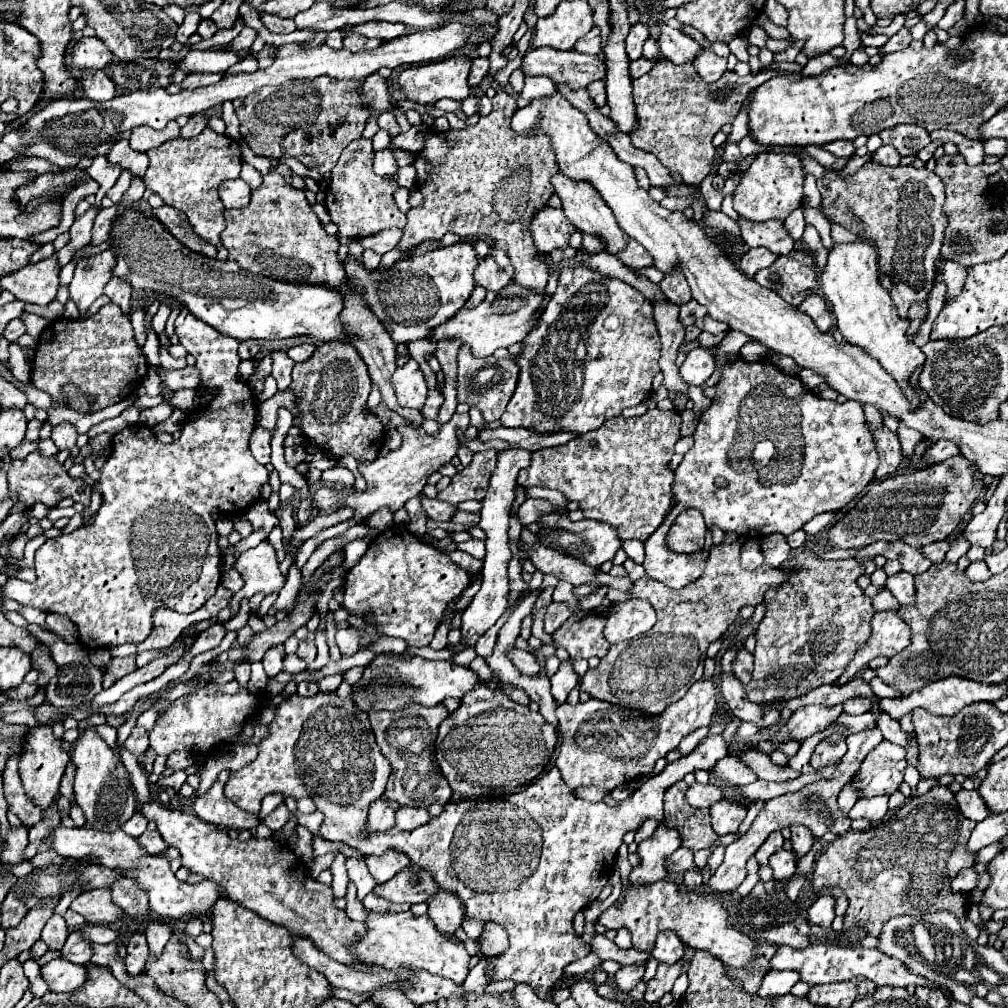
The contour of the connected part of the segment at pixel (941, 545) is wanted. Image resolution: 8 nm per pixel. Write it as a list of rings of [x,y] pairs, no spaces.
[[[941,540],[941,542],[933,542],[933,544],[925,546],[925,548],[923,548],[923,554],[925,554],[931,562],[943,562],[947,550],[949,550],[949,542],[947,542],[947,540]]]

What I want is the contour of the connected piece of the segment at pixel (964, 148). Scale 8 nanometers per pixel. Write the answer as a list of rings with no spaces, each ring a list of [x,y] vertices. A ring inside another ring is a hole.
[[[936,130],[930,132],[929,136],[932,140],[941,139],[942,144],[949,141],[955,144],[959,148],[959,152],[965,156],[965,160],[967,160],[969,166],[981,166],[983,164],[985,152],[983,152],[983,144],[981,142],[969,140],[969,138],[965,138],[965,136],[961,136],[957,132],[949,130]]]

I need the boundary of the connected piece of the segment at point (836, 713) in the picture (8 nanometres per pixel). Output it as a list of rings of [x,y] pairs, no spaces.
[[[843,704],[837,706],[803,706],[793,712],[789,724],[773,738],[773,742],[781,742],[783,736],[791,736],[793,740],[803,742],[805,738],[825,730],[833,720],[843,714]]]

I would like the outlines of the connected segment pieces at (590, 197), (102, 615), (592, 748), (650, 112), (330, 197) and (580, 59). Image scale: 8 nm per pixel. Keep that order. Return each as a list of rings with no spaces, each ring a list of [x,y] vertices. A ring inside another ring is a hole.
[[[557,172],[557,174],[551,178],[551,184],[553,184],[553,188],[555,188],[555,194],[561,198],[561,208],[563,208],[563,212],[565,212],[567,220],[571,220],[571,222],[577,226],[577,230],[599,236],[599,238],[605,242],[607,252],[611,252],[611,254],[617,254],[617,252],[625,246],[627,234],[617,226],[613,212],[611,212],[609,206],[603,202],[603,198],[597,194],[597,190],[593,190],[593,186],[589,186],[589,182],[575,182],[573,178]]]
[[[181,310],[177,316],[175,334],[179,336],[181,346],[197,358],[195,368],[201,374],[201,386],[217,390],[217,396],[209,406],[201,408],[195,418],[185,422],[181,438],[173,444],[159,442],[153,430],[141,424],[115,434],[113,452],[101,468],[101,480],[95,488],[103,494],[103,504],[95,516],[95,524],[47,540],[35,554],[35,582],[23,582],[9,576],[7,584],[1,588],[3,596],[19,604],[67,616],[77,626],[81,644],[89,650],[111,648],[125,642],[143,642],[153,628],[151,614],[159,606],[175,608],[181,614],[199,610],[209,596],[215,594],[221,582],[219,534],[211,510],[219,508],[223,514],[241,514],[261,498],[261,486],[269,480],[267,468],[257,464],[249,450],[249,436],[255,430],[257,408],[249,386],[237,378],[241,362],[237,356],[239,342],[225,334],[217,334],[209,324],[193,318],[189,310]]]
[[[713,678],[697,680],[689,688],[689,692],[679,702],[669,706],[661,716],[651,716],[651,714],[645,714],[641,710],[629,710],[623,706],[613,706],[609,702],[595,700],[595,698],[589,698],[587,702],[579,702],[575,706],[573,704],[561,704],[557,708],[561,746],[559,746],[559,756],[557,756],[555,764],[561,770],[561,776],[571,790],[575,790],[579,786],[599,786],[605,790],[615,790],[619,784],[651,772],[655,762],[659,758],[663,758],[667,752],[671,752],[673,748],[677,748],[679,742],[689,732],[697,730],[699,726],[709,726],[711,718],[717,710],[717,704],[719,704],[719,692],[717,692]]]
[[[661,60],[657,62],[647,74],[643,74],[641,78],[637,78],[633,82],[633,96],[635,96],[635,106],[637,106],[637,122],[639,128],[635,132],[631,132],[631,142],[633,146],[651,152],[659,158],[659,162],[669,168],[671,172],[679,172],[683,176],[685,184],[691,186],[699,186],[703,182],[703,178],[711,172],[711,162],[713,162],[713,144],[711,138],[715,136],[717,130],[721,130],[721,126],[725,122],[733,122],[735,116],[739,114],[745,98],[763,82],[767,82],[767,78],[781,74],[779,70],[769,70],[769,72],[759,72],[759,74],[749,74],[745,78],[733,74],[733,72],[725,72],[717,82],[707,84],[705,80],[701,80],[693,68],[693,64],[673,64],[669,60]]]
[[[367,138],[353,140],[353,144],[349,144],[343,150],[337,166],[333,168],[331,184],[325,190],[325,206],[331,212],[333,224],[337,224],[339,228],[339,236],[365,238],[387,228],[403,228],[407,220],[405,220],[405,214],[399,212],[393,200],[395,190],[397,190],[397,184],[373,172],[371,140]]]
[[[549,46],[529,50],[523,56],[521,68],[527,76],[549,76],[557,84],[567,82],[573,90],[587,88],[591,82],[605,78],[605,62],[601,62],[601,58]]]

